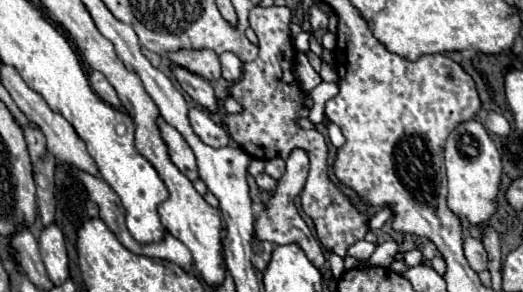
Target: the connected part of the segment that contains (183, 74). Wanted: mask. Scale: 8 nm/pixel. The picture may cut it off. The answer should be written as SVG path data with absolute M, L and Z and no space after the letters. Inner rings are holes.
M172 65L172 73L174 73L176 81L180 83L180 87L194 99L194 103L202 105L206 111L218 109L218 99L214 97L214 91L206 79L202 79L200 75L196 75L184 67L176 67L176 65Z

